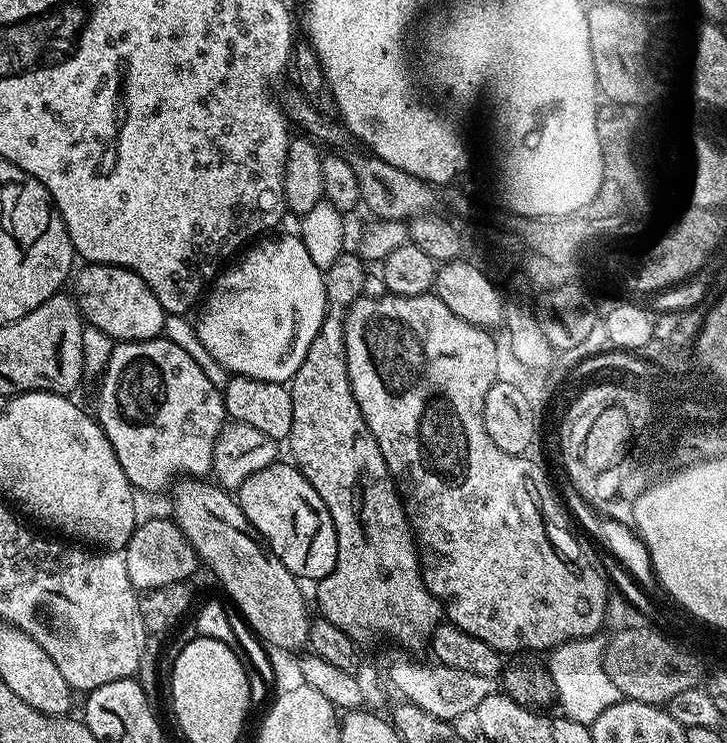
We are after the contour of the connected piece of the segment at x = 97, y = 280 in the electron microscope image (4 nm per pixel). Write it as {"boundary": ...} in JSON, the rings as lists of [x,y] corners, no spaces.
{"boundary":[[[94,264],[87,265],[88,273],[80,280],[80,292],[84,295],[82,299],[82,312],[87,323],[99,328],[108,337],[116,342],[126,340],[155,340],[161,335],[164,328],[166,313],[164,307],[154,298],[150,286],[138,278],[129,268],[117,268],[115,264]]]}

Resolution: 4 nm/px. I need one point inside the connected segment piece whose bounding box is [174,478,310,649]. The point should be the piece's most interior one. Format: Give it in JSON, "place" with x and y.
{"place":[269,598]}

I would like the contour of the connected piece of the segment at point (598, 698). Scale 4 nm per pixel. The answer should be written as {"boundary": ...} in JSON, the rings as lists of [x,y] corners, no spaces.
{"boundary":[[[599,635],[586,636],[582,640],[569,640],[567,644],[559,644],[551,649],[547,657],[548,673],[554,678],[556,698],[563,715],[579,724],[592,725],[610,706],[621,700],[618,686],[610,682],[610,674],[604,669],[605,641]]]}

